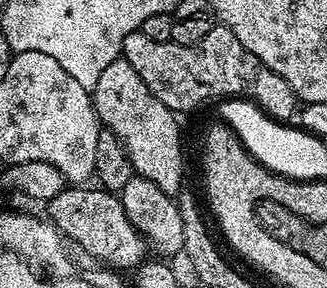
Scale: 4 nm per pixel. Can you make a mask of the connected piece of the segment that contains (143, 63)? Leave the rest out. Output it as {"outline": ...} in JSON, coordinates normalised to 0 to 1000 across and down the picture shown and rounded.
{"outline":[[[673,87],[651,94],[645,115],[633,115],[633,128],[621,128],[621,142],[599,163],[547,156],[526,142],[462,142],[462,128],[450,128],[431,108],[404,108],[388,115],[376,142],[370,191],[394,215],[401,240],[413,240],[425,267],[437,267],[437,295],[450,295],[450,309],[462,309],[462,323],[474,323],[474,337],[486,337],[486,351],[498,351],[498,365],[511,365],[535,392],[590,385],[648,344],[758,344],[765,358],[786,361],[823,410],[850,420],[893,417],[884,410],[893,399],[899,410],[914,385],[914,347],[890,295],[878,295],[878,281],[865,281],[853,253],[817,240],[817,226],[804,226],[804,212],[792,212],[792,198],[780,198],[780,184],[768,184],[768,170],[755,170],[743,142],[731,142],[731,128],[706,115],[706,101]]]}

